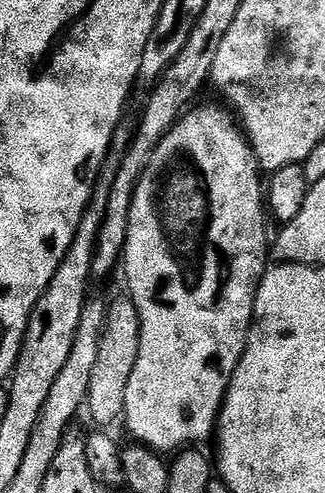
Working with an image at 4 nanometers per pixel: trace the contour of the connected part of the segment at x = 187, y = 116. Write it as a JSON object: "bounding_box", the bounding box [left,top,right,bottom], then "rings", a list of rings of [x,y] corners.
{"bounding_box":[124,103,268,455],"rings":[[[203,103],[195,104],[193,107],[183,113],[182,118],[168,131],[162,139],[160,139],[158,146],[152,151],[152,157],[148,159],[148,165],[144,167],[144,173],[140,175],[140,183],[136,187],[136,195],[132,199],[132,215],[128,219],[128,239],[126,240],[126,251],[124,254],[124,269],[126,265],[126,285],[128,288],[128,295],[136,303],[136,311],[140,311],[140,355],[136,359],[136,367],[132,367],[132,379],[128,379],[128,391],[124,391],[124,407],[126,408],[124,414],[124,422],[126,421],[126,429],[131,433],[133,440],[137,444],[145,445],[147,449],[153,449],[162,455],[170,455],[175,451],[181,451],[187,447],[193,446],[195,443],[202,443],[206,436],[215,432],[218,424],[218,415],[222,411],[222,404],[226,398],[226,392],[230,386],[230,377],[236,371],[236,367],[240,363],[240,355],[244,355],[244,347],[246,340],[250,334],[250,324],[254,318],[254,304],[256,303],[256,295],[258,288],[262,282],[262,276],[266,270],[266,263],[268,260],[268,237],[266,241],[266,221],[268,222],[268,209],[264,204],[264,177],[258,167],[258,161],[254,158],[254,152],[250,146],[249,141],[246,140],[246,134],[242,132],[239,122],[236,120],[235,114],[231,112],[225,104],[217,103],[218,105],[202,105]]]}

